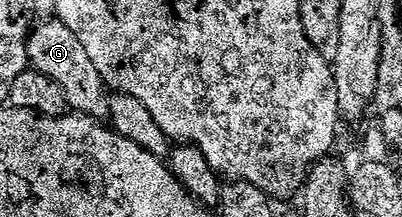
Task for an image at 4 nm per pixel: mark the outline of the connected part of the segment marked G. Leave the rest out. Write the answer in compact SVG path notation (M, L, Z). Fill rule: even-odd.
M57 17L44 19L36 24L29 30L27 39L27 57L31 68L55 79L62 87L65 106L69 110L85 112L97 119L105 118L108 113L108 91L98 75L98 69L91 62L86 47L82 46L74 31Z

